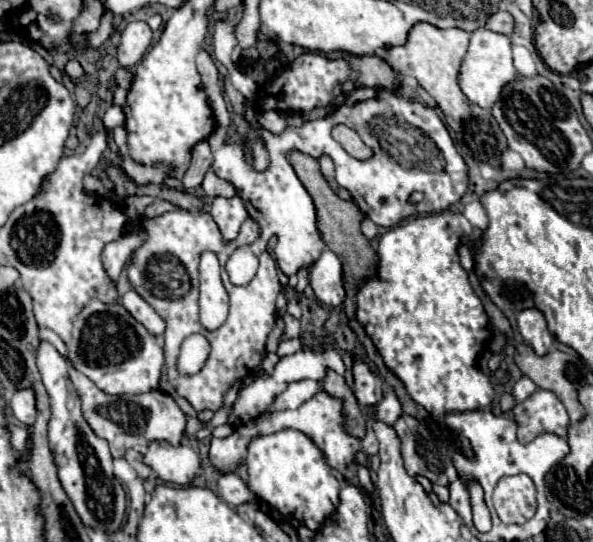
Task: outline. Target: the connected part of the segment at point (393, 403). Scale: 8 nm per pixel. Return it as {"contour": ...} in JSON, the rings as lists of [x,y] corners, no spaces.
{"contour":[[[393,392],[387,394],[385,400],[383,400],[383,420],[389,422],[389,424],[395,424],[401,414],[403,414],[403,410],[401,410],[397,394],[393,394]]]}

